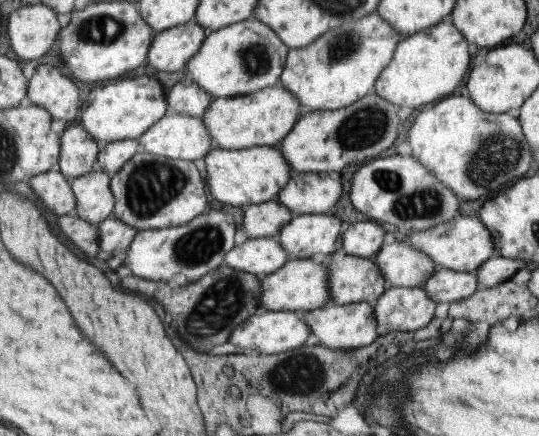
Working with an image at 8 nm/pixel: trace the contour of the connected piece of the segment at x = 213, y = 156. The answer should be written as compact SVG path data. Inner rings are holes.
M278 145L253 146L240 150L212 148L211 152L204 157L204 164L212 196L218 202L240 206L240 208L276 199L286 188L287 182L291 180L290 174L293 172Z

